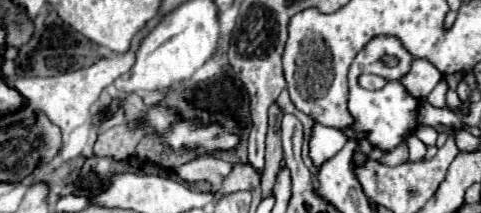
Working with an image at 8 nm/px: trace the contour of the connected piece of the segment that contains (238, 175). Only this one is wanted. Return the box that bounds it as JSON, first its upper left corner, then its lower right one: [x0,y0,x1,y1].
[217,162,261,196]

